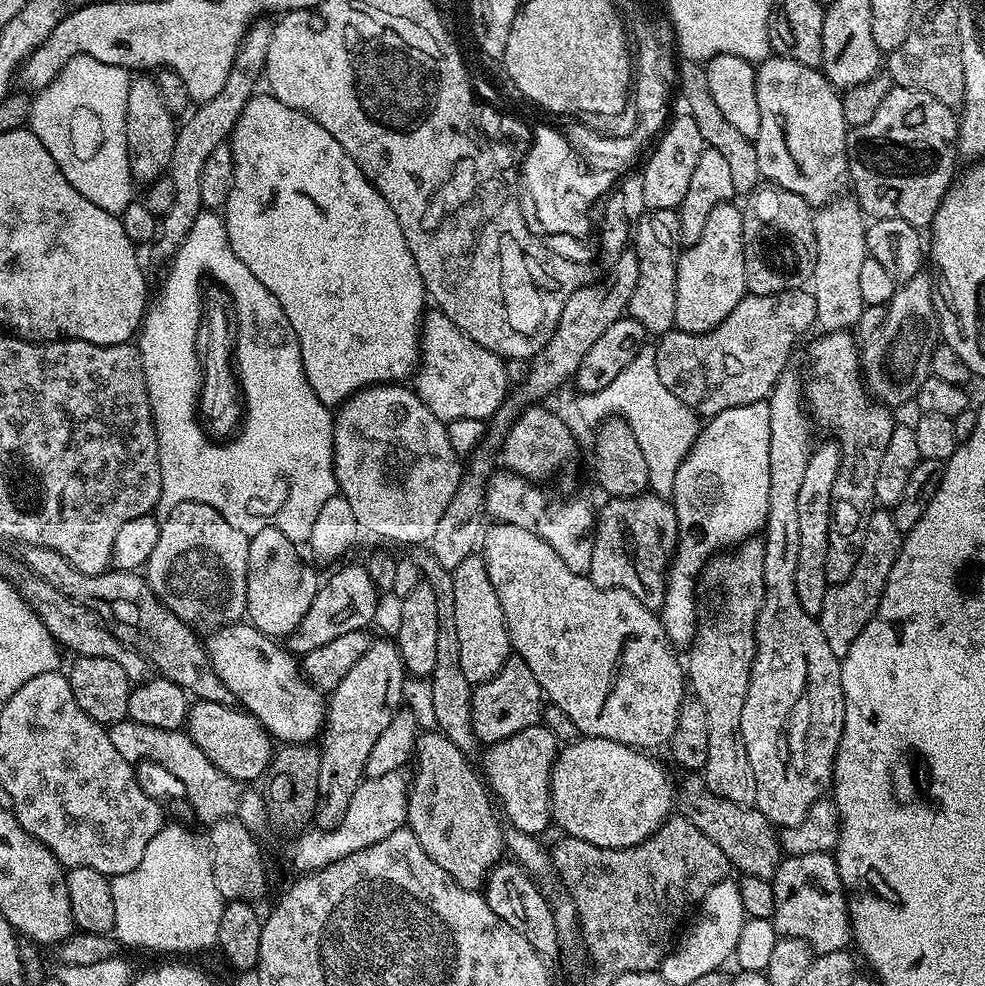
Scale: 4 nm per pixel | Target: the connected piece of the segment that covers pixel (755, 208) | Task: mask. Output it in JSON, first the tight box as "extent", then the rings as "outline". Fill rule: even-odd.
{"extent":[742,182,816,296],"outline":[[[768,182],[749,192],[742,211],[744,273],[753,296],[773,296],[791,288],[804,288],[816,265],[816,231],[813,205],[785,188]]]}

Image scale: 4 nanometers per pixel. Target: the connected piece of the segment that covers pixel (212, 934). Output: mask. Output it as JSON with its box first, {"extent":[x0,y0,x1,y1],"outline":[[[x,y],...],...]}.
{"extent":[111,823,226,952],"outline":[[[165,823],[160,832],[150,838],[142,862],[126,874],[111,877],[111,881],[114,894],[112,932],[123,947],[125,944],[128,948],[153,948],[156,952],[198,952],[216,944],[218,922],[222,922],[226,901],[218,894],[218,885],[214,882],[212,853],[207,843],[201,837],[199,840],[190,829]]]}

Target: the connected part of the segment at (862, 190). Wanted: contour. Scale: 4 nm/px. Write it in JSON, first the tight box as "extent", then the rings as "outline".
{"extent":[847,86,957,229],"outline":[[[894,86],[874,118],[848,133],[847,175],[850,180],[852,176],[860,209],[877,220],[902,218],[910,226],[927,229],[957,175],[957,131],[957,113],[938,98]]]}

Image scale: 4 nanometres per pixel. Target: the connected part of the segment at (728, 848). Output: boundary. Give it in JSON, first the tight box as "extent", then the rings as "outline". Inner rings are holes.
{"extent":[674,774,782,880],"outline":[[[688,774],[684,781],[679,781],[678,795],[674,804],[679,815],[685,816],[722,854],[726,854],[729,865],[736,868],[738,873],[745,876],[753,875],[756,878],[771,880],[776,873],[776,868],[782,859],[782,849],[780,847],[780,837],[777,829],[766,819],[755,806],[735,804],[721,796],[715,796],[708,784],[704,781],[703,775]]]}

